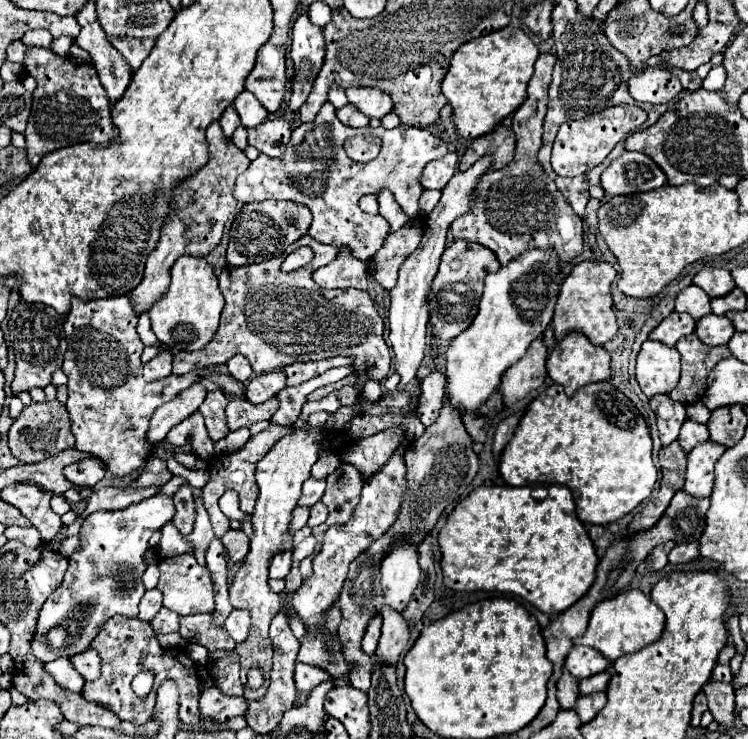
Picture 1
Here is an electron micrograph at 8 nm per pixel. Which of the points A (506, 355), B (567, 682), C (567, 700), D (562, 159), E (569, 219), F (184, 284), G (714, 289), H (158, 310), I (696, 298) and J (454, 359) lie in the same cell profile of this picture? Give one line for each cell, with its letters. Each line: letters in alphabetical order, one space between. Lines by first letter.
A J
B C
D
E
F H
G
I

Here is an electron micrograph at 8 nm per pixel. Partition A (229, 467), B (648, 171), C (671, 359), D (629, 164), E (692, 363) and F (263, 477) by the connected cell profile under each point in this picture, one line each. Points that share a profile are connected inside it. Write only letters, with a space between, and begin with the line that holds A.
A
B D
C
E
F

